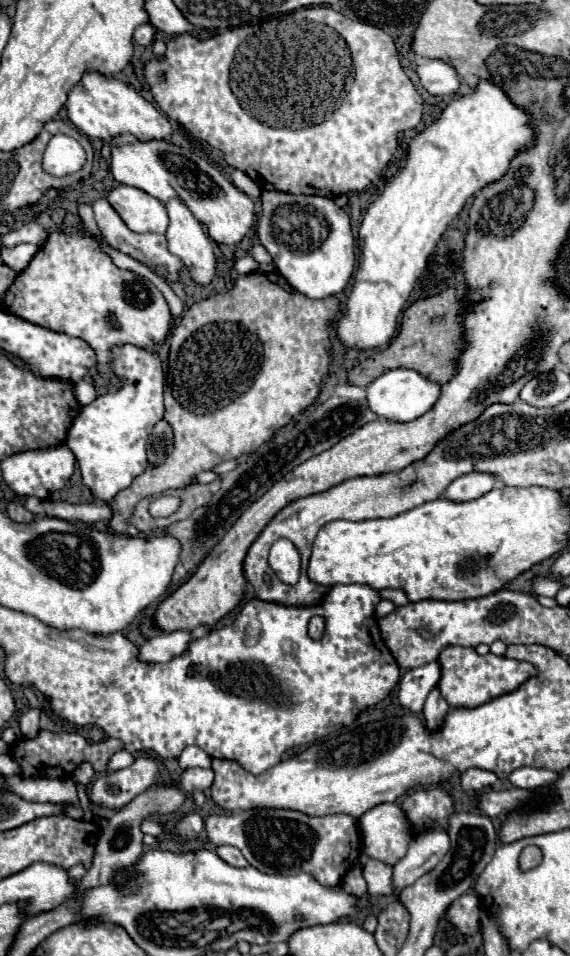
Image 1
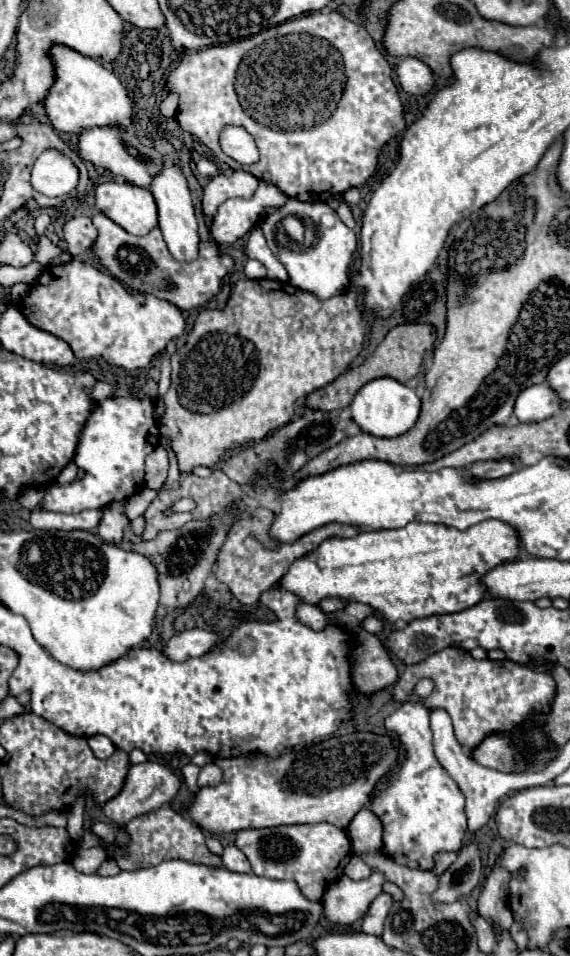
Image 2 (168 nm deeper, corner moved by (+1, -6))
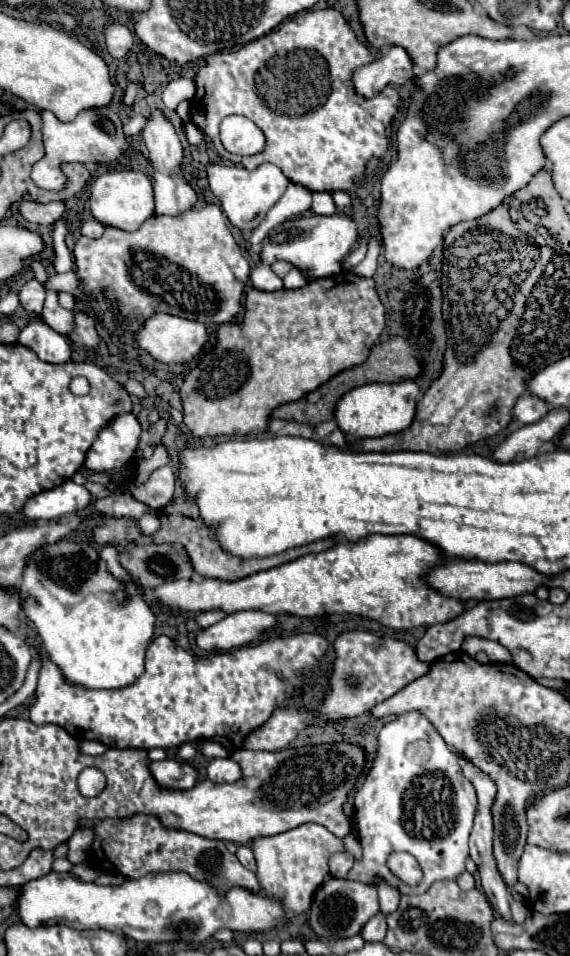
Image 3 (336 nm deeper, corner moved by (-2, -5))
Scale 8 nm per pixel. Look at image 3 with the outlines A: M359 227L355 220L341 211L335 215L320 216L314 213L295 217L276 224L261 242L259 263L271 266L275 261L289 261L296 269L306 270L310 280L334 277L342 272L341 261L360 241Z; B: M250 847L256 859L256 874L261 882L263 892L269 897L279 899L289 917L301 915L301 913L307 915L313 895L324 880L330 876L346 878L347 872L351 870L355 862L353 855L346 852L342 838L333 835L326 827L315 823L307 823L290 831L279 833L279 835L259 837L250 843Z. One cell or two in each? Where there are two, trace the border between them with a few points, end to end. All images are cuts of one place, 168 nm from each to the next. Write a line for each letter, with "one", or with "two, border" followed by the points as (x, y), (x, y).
A: one
B: two, border (345, 851), (334, 852), (327, 859), (327, 868), (330, 875)

